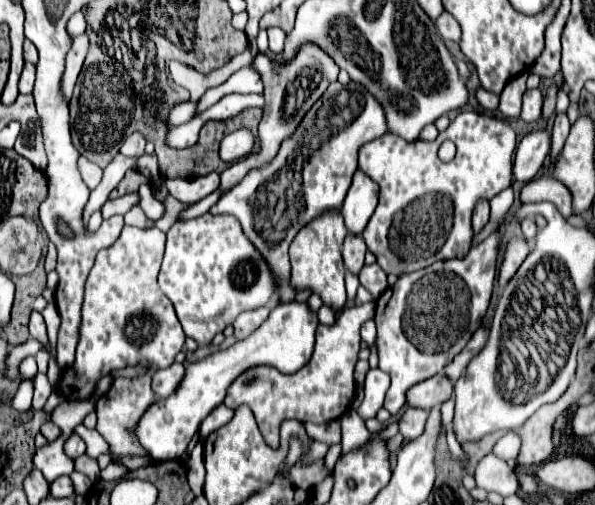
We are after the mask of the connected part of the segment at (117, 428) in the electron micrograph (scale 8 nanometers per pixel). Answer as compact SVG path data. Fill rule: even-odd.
M151 373L147 377L141 377L141 379L117 379L117 381L113 381L107 395L103 395L101 401L97 403L97 409L95 409L97 411L97 427L95 429L111 445L113 455L145 455L139 449L139 445L135 443L135 439L127 433L127 429L135 427L135 421L139 421L139 417L145 413L145 409L151 405L151 401L155 401L149 377L151 377Z

